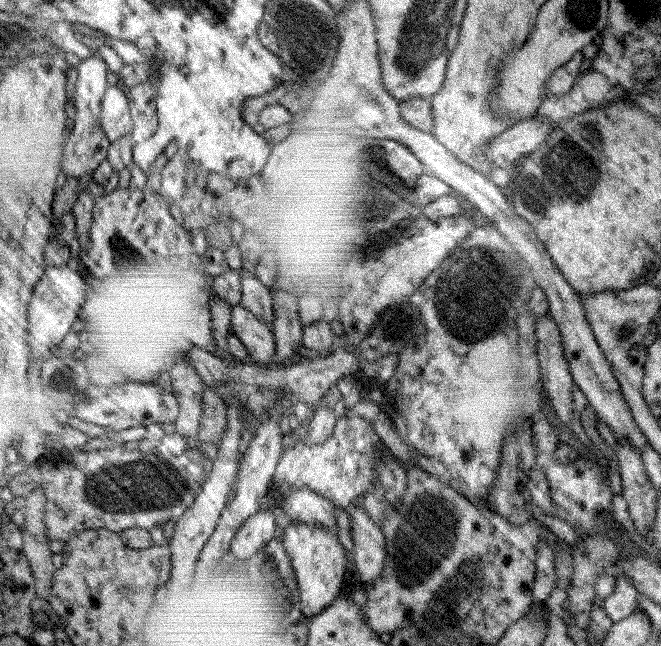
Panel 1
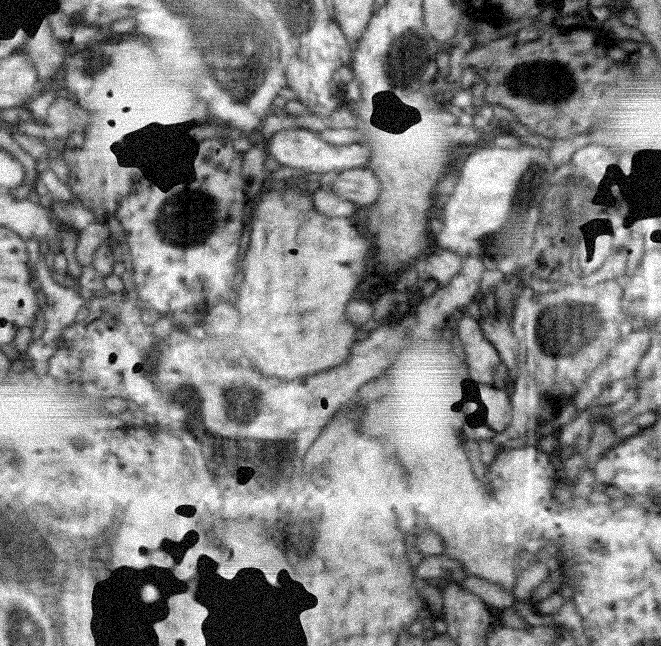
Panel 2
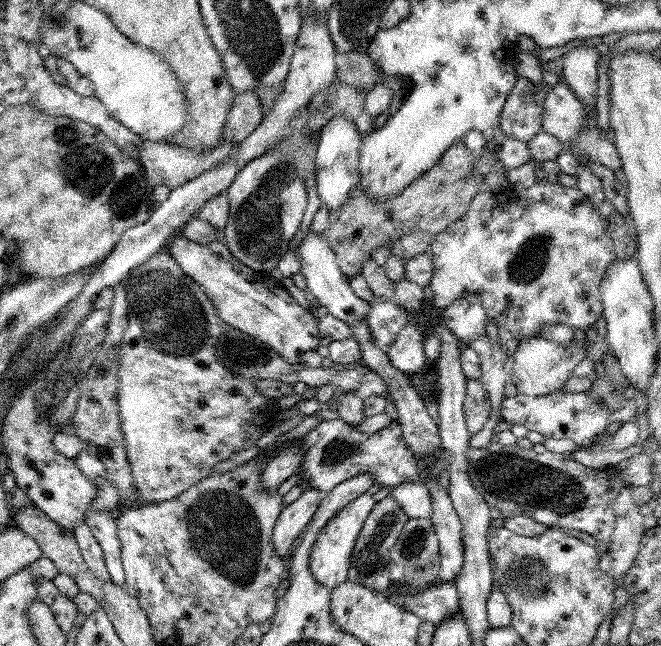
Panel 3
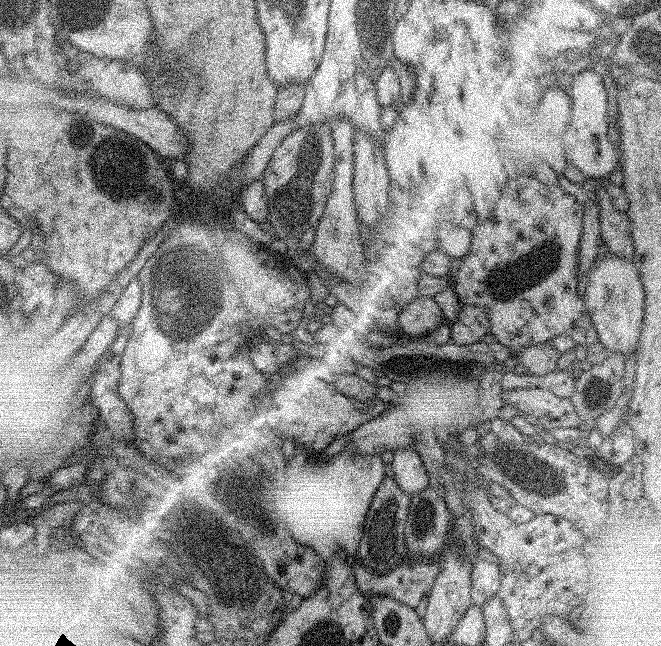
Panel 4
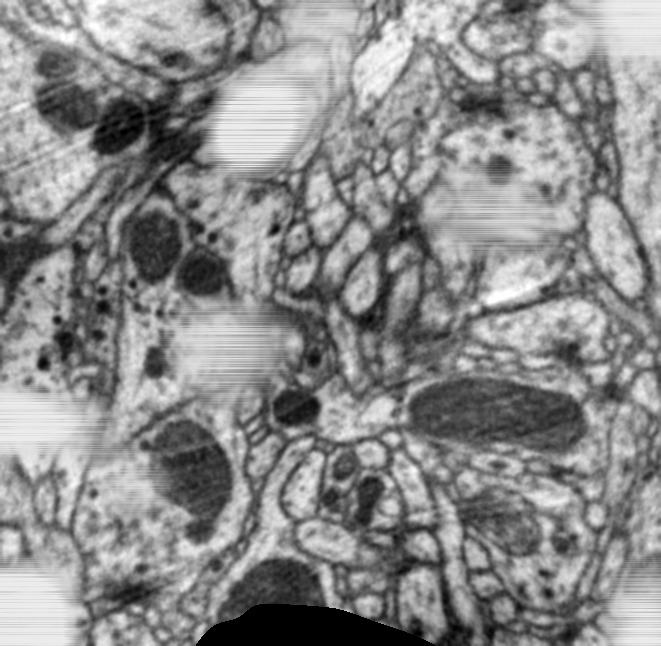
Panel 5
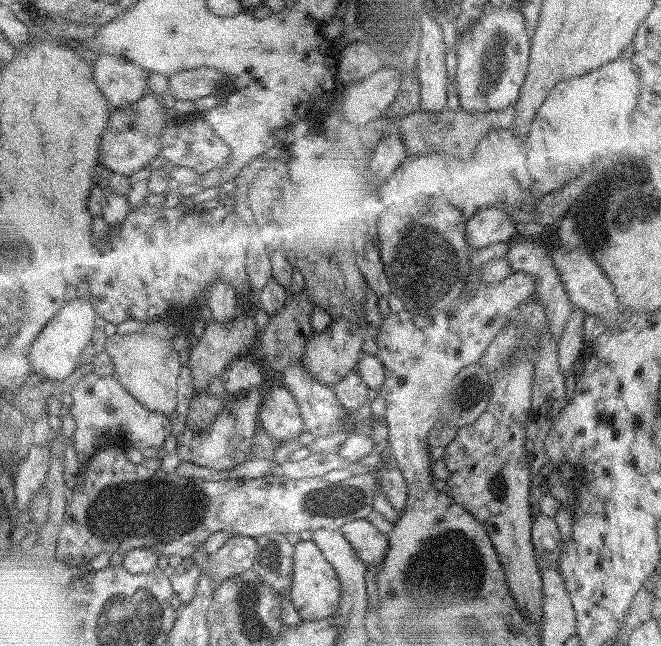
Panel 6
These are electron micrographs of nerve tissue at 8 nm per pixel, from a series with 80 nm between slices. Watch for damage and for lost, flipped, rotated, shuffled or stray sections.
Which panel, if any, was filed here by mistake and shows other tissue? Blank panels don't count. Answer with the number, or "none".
2

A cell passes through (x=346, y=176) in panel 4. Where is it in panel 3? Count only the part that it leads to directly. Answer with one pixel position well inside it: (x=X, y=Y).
(x=330, y=286)

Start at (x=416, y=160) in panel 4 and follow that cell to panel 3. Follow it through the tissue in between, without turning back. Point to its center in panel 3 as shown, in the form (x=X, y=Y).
(x=457, y=48)

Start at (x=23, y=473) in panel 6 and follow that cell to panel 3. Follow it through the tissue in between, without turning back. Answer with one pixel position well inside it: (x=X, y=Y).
(x=638, y=474)

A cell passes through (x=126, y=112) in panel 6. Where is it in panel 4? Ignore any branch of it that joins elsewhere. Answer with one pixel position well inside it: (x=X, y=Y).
(x=555, y=113)

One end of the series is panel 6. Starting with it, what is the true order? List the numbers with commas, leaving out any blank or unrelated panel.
6, 5, 3, 1, 4

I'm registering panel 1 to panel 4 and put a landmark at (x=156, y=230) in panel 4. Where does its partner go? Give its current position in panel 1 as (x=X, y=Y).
(x=526, y=234)

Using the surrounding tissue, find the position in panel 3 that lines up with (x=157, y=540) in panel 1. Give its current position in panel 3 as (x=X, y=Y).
(x=504, y=522)

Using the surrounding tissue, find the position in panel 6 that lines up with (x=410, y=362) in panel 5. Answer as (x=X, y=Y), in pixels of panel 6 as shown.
(x=211, y=465)

